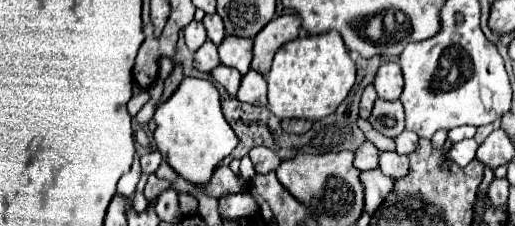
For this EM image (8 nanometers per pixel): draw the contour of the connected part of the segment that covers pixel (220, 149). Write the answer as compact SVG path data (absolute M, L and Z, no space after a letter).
M185 77L169 101L155 111L157 129L153 133L157 151L167 159L173 171L193 185L209 183L215 167L237 147L237 135L225 121L219 105L219 93L213 83Z

